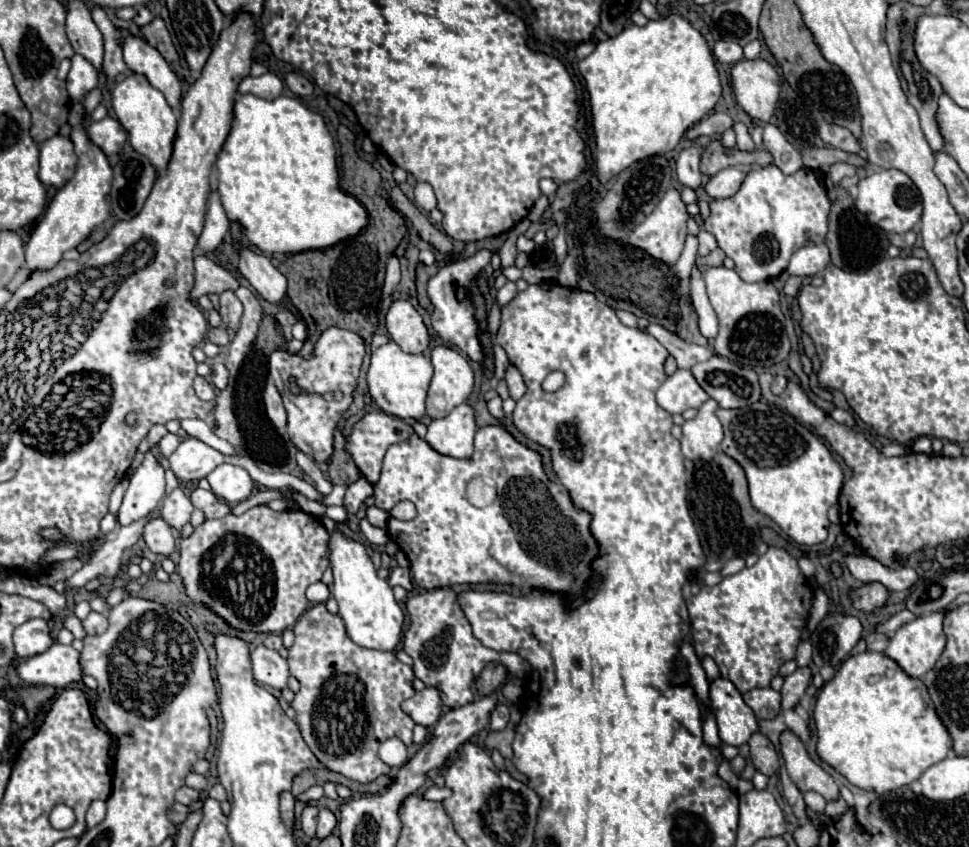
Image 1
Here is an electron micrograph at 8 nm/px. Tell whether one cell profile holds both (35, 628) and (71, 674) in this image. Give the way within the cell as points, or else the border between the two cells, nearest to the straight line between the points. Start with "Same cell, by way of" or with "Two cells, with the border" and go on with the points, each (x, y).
Two cells, with the border (24, 659), (27, 659), (28, 657), (33, 657), (38, 653), (44, 653), (44, 651), (47, 651), (53, 645), (53, 640)

